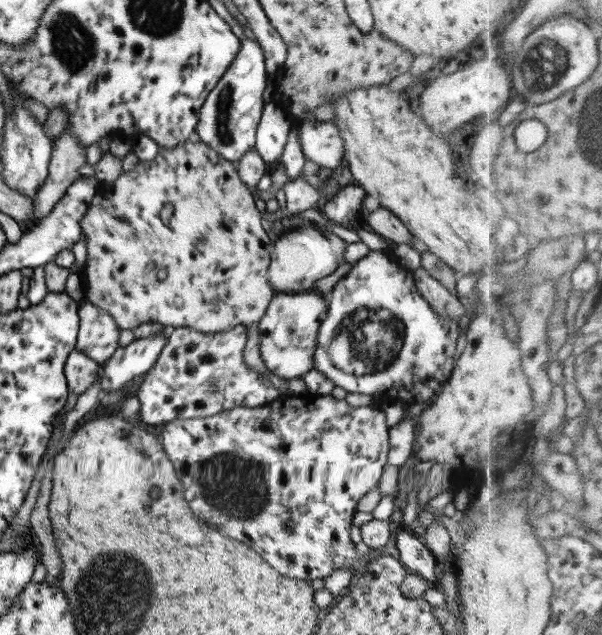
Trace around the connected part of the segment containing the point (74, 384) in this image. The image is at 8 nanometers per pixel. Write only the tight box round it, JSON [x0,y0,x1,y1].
[63,349,98,397]

